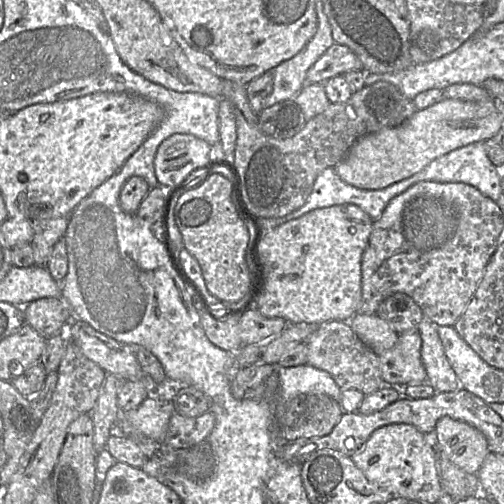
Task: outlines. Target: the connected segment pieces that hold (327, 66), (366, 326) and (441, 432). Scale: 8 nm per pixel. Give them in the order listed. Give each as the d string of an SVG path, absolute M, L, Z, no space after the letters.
M334 43L308 69L307 84L324 84L329 79L350 71L362 71L363 65L356 54L347 46Z
M356 314L348 322L358 338L378 356L391 349L399 338L399 334L376 314Z
M449 416L437 421L435 437L447 457L470 474L477 473L486 455L490 453L486 437L481 431Z

